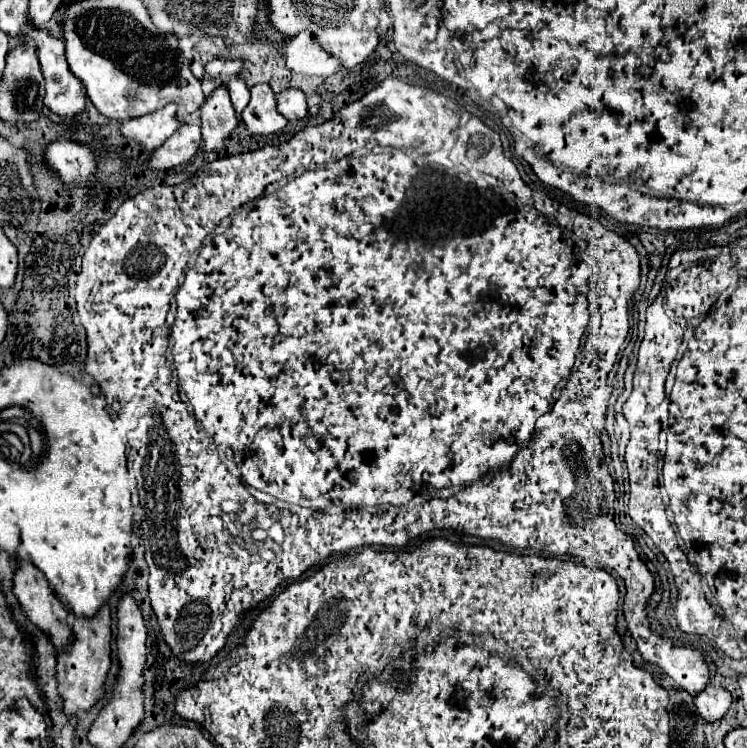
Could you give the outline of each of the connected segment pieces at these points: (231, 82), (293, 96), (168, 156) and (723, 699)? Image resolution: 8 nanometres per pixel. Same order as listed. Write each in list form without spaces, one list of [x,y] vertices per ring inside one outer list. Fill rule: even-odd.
[[[231,76],[231,78],[227,80],[227,90],[229,90],[229,94],[231,94],[233,108],[237,110],[237,114],[241,114],[243,108],[247,106],[247,102],[249,102],[249,88],[247,88],[245,80],[239,78],[239,76]]]
[[[289,88],[277,96],[277,106],[283,116],[287,116],[291,122],[301,120],[307,116],[307,100],[305,92],[299,88]]]
[[[183,124],[163,146],[153,150],[149,162],[155,170],[165,170],[187,162],[201,146],[201,124]]]
[[[709,682],[709,686],[705,686],[705,690],[693,698],[693,704],[707,722],[715,722],[725,716],[731,704],[731,694],[725,688]]]

